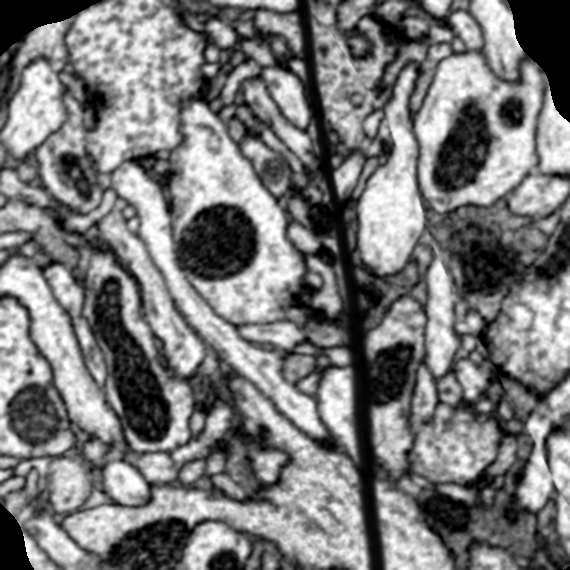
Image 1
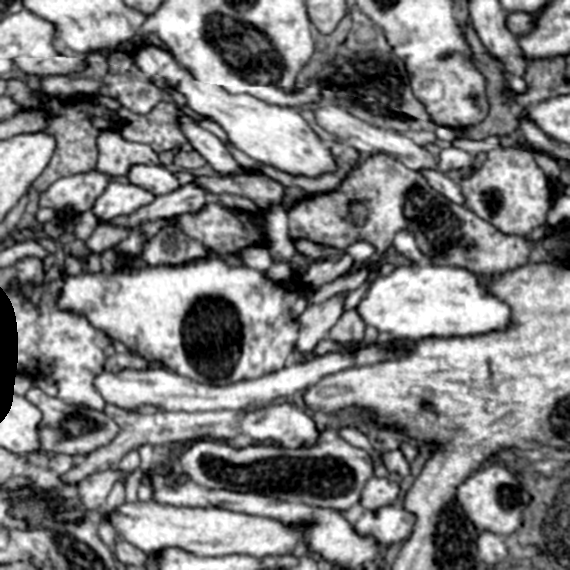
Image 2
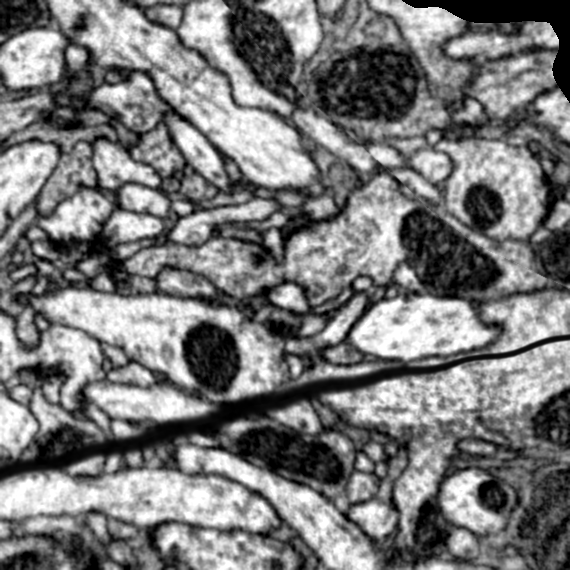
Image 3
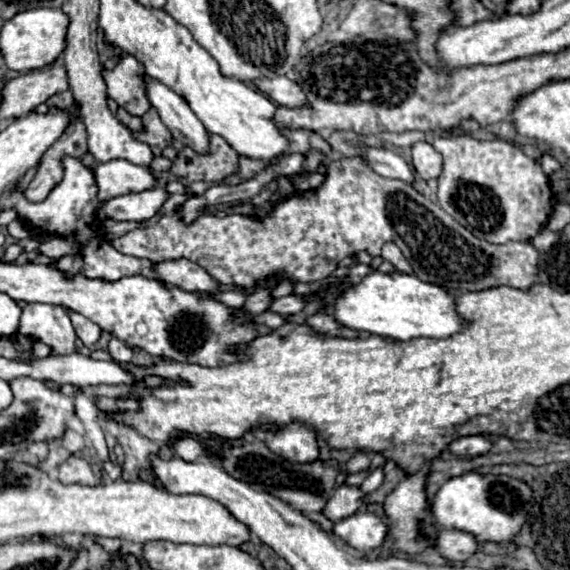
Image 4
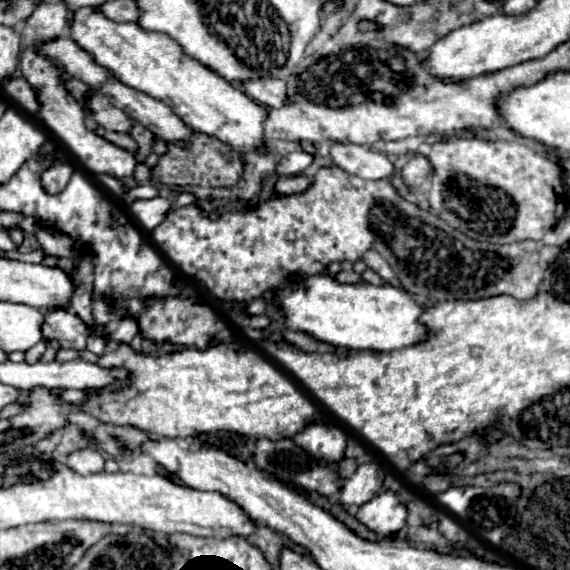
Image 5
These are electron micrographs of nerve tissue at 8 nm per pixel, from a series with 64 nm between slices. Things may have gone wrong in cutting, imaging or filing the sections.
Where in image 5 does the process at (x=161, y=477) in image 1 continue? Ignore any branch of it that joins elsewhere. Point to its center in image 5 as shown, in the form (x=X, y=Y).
(x=366, y=481)

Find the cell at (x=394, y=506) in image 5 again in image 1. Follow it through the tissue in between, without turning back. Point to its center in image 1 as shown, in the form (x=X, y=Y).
(x=125, y=485)

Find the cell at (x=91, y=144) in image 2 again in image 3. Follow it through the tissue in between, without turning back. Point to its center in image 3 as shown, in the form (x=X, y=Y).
(x=76, y=168)

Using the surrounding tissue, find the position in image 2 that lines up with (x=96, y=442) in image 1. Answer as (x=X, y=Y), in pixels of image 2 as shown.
(x=328, y=535)

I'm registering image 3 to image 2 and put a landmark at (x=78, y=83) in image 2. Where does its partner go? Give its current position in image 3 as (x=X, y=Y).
(x=77, y=95)

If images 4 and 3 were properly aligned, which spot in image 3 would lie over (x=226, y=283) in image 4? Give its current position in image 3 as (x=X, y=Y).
(x=239, y=304)

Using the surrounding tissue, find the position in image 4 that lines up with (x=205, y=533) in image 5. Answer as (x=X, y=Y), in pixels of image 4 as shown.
(x=190, y=540)

